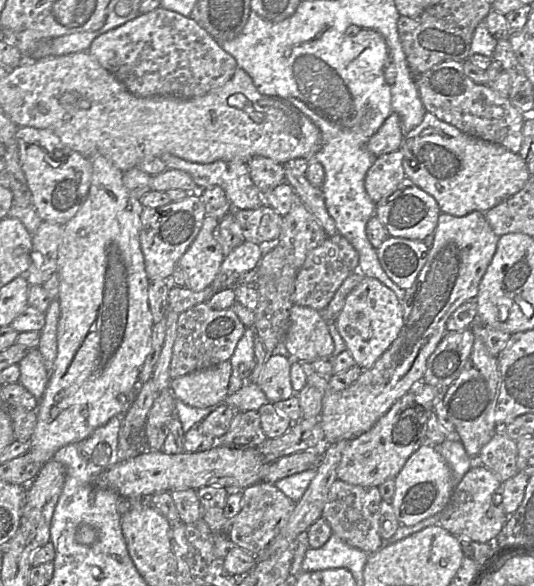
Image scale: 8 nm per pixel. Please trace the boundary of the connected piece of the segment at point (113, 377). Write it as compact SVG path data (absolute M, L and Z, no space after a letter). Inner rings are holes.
M101 155L90 159L92 165L91 183L87 197L76 214L62 226L62 237L58 248L57 275L60 304L60 317L57 326L57 356L48 383L36 409L37 420L34 432L29 440L32 459L43 466L53 459L56 452L65 445L88 438L96 428L106 424L114 416L122 416L131 406L139 387L139 374L150 351L151 334L154 326L149 308L148 288L150 280L145 271L144 257L140 247L141 213L143 205L133 197L122 182L123 172Z

